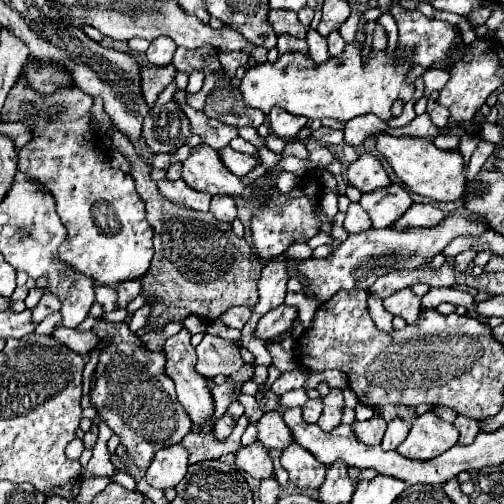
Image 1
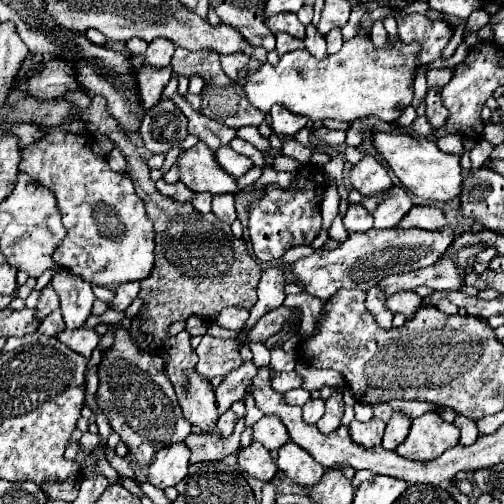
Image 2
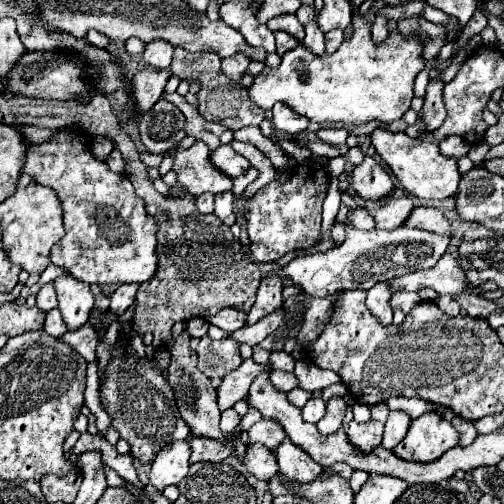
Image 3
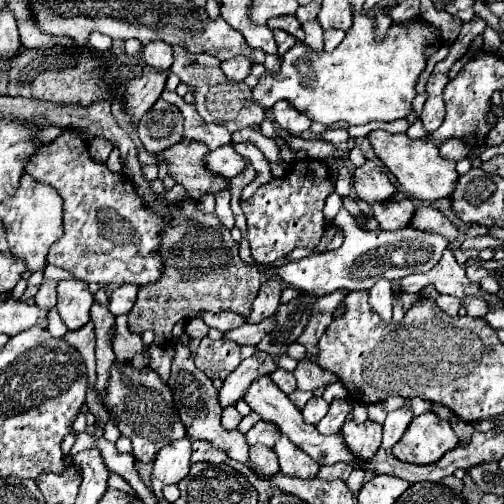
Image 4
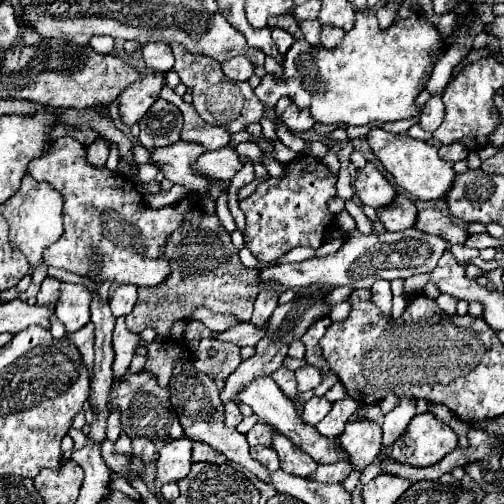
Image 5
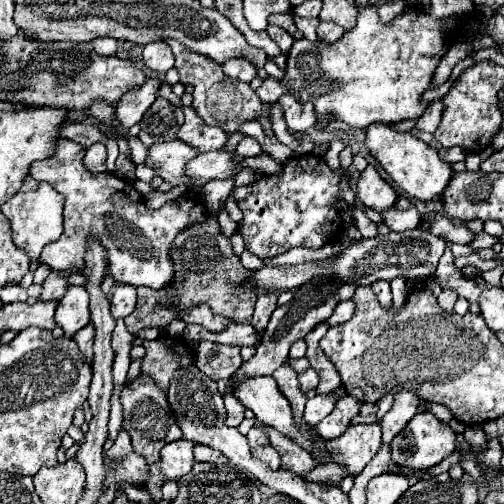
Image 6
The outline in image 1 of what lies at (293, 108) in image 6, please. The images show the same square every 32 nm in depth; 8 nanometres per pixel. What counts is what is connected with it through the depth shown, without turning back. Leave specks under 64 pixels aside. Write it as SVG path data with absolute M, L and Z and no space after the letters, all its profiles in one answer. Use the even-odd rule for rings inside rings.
M272 108L268 114L268 122L270 122L272 134L276 134L284 140L292 140L306 126L308 118L294 116L290 112L284 112L282 108Z

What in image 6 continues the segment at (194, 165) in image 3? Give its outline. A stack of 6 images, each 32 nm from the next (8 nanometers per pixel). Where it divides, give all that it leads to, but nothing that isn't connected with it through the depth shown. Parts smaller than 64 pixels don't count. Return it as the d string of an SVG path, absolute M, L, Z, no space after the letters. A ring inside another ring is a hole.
M170 140L168 144L152 144L152 148L148 148L144 164L172 186L182 186L188 184L188 178L184 176L184 166L194 156L198 156L196 148L182 144L180 140Z

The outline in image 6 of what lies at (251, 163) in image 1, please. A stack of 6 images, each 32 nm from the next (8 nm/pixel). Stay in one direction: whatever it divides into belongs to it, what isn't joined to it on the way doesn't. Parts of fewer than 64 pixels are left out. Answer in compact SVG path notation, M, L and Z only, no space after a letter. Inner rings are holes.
M216 150L198 154L194 160L186 164L184 172L190 180L190 186L204 186L216 178L230 178L236 166L238 162L234 160L234 154L226 150Z

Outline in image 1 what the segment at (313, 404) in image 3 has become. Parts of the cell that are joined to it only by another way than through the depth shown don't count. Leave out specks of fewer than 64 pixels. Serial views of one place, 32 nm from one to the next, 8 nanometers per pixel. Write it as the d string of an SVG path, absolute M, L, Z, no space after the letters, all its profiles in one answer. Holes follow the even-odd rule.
M318 398L318 400L308 400L308 402L302 406L302 410L304 410L304 420L306 420L308 424L314 424L314 422L318 422L318 418L322 416L324 404L322 404L320 398Z

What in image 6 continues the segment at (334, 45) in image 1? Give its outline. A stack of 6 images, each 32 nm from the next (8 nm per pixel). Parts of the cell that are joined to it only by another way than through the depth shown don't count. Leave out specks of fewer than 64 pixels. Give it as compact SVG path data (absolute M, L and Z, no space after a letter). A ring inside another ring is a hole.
M320 22L320 24L316 26L316 34L318 34L318 38L324 40L326 44L334 44L334 42L338 42L338 40L342 38L344 30L342 30L338 24L332 24L332 22Z

